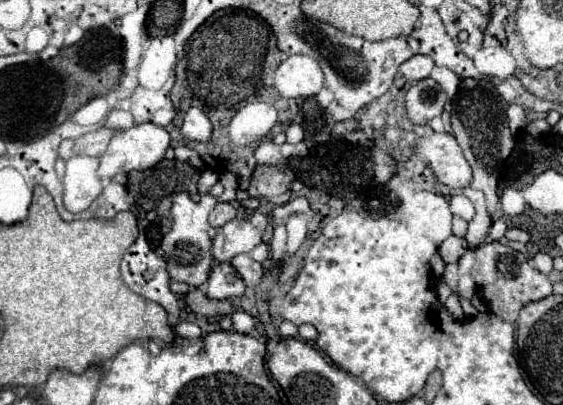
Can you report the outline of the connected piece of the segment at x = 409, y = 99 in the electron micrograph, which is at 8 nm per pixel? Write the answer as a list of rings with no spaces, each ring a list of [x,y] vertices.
[[[430,77],[416,81],[406,93],[406,111],[416,125],[424,125],[434,117],[440,117],[444,111],[444,103],[444,89]]]

